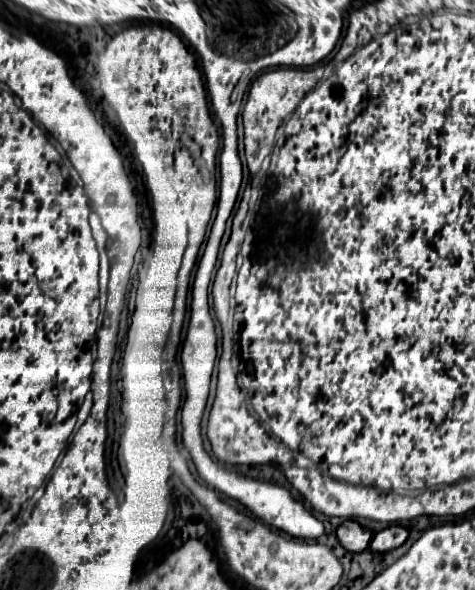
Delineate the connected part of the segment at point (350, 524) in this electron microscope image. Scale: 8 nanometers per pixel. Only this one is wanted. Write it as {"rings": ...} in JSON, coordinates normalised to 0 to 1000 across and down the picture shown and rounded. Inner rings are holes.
{"rings":[[[731,880],[722,883],[714,893],[709,893],[709,914],[714,920],[739,934],[739,937],[760,937],[777,927],[777,917],[781,917],[781,900],[760,893],[752,883],[743,880]]]}

